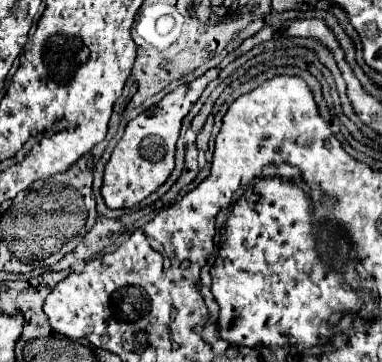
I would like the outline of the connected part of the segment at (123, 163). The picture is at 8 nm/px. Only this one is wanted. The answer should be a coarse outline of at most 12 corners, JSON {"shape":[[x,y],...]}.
{"shape":[[265,27],[159,111],[139,113],[105,165],[109,209],[141,203],[175,167],[181,121],[235,61],[265,41]]}

